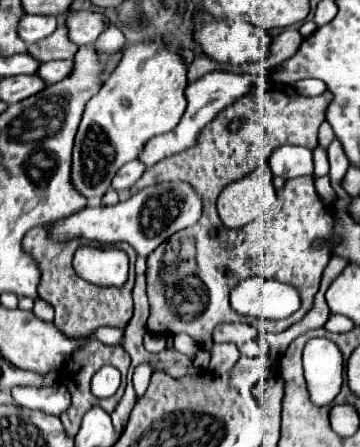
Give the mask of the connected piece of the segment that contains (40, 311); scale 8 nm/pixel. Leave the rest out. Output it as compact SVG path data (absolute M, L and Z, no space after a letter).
M39 298L35 300L33 314L35 314L37 318L41 318L43 322L53 322L53 308L51 308L51 304L47 304L47 302L39 300Z

